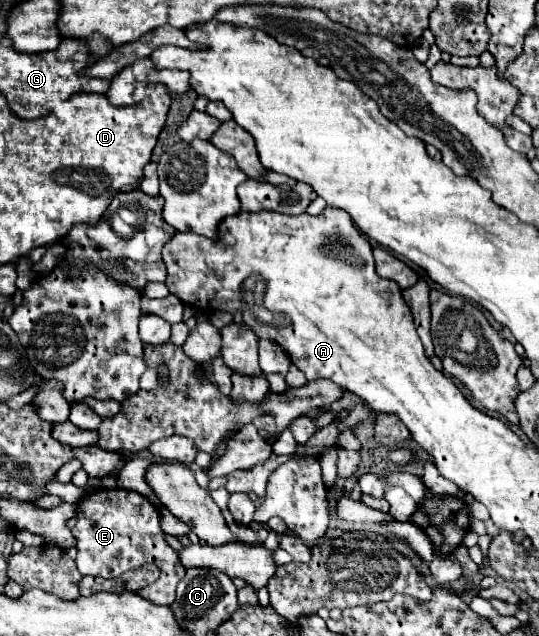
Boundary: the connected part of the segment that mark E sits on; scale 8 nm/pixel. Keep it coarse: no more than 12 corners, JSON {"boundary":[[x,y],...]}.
{"boundary":[[137,491],[77,503],[77,569],[117,579],[155,563],[145,599],[171,605],[185,567]]}

